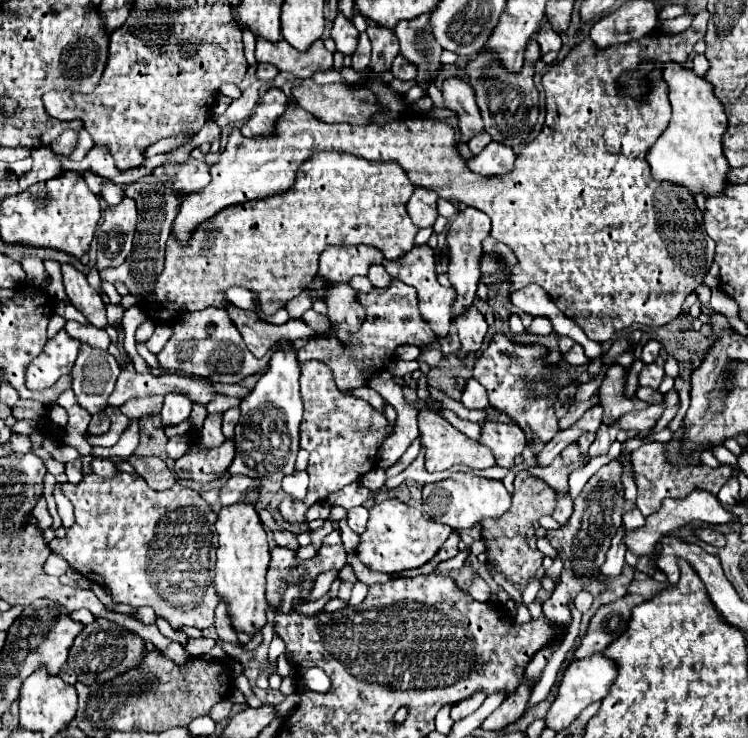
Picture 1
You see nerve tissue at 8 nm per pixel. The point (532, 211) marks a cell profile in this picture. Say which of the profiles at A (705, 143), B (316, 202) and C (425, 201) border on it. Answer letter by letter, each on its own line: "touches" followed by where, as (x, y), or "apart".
A: touches (664, 129)
B: touches (294, 183)
C: touches (427, 190)

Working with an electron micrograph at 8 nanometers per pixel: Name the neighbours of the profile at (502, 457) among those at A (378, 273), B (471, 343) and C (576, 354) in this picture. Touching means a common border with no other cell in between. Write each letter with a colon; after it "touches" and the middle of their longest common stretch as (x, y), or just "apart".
A: apart
B: apart
C: apart

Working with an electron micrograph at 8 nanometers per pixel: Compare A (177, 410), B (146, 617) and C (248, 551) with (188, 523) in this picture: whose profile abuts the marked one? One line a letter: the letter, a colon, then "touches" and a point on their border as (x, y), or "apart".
A: apart
B: touches (148, 607)
C: touches (215, 557)

